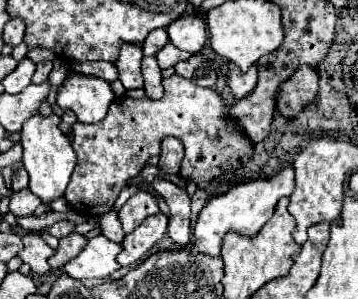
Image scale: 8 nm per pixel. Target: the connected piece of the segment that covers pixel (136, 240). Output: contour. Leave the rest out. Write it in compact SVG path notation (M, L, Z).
M164 212L148 216L134 232L126 234L122 242L124 250L118 254L118 264L132 266L140 262L146 256L146 252L166 234L166 226L168 226L168 216Z

